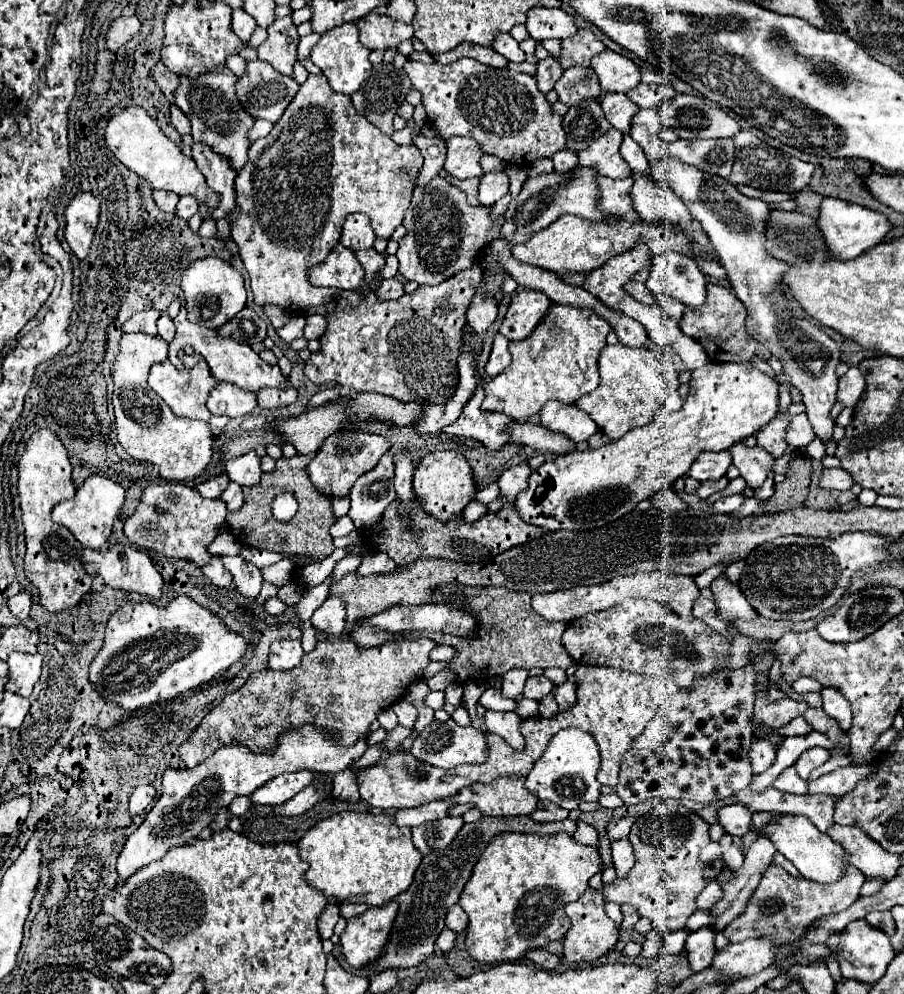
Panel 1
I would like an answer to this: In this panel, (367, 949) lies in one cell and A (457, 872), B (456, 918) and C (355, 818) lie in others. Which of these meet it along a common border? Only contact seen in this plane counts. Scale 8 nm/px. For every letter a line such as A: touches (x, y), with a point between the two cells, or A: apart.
A: touches (386, 942)
B: apart
C: touches (382, 905)

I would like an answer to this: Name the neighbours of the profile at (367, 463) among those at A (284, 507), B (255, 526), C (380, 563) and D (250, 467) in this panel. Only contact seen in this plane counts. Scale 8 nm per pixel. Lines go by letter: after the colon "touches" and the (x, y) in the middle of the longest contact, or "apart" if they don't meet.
A: apart
B: touches (312, 482)
C: apart
D: apart

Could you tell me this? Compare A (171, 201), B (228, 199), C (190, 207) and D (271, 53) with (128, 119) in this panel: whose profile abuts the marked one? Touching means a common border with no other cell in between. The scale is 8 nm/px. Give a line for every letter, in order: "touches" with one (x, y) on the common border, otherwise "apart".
A: touches (168, 190)
B: touches (206, 183)
C: touches (192, 195)
D: apart

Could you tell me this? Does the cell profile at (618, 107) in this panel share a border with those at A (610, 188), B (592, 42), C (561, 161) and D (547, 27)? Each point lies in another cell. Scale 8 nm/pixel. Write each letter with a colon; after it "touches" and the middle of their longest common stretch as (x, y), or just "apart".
A: apart
B: apart
C: apart
D: apart

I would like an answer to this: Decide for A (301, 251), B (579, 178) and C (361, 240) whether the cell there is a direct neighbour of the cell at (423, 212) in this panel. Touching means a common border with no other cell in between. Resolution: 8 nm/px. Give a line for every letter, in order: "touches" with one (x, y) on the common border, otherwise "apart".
A: touches (409, 205)
B: touches (501, 226)
C: apart

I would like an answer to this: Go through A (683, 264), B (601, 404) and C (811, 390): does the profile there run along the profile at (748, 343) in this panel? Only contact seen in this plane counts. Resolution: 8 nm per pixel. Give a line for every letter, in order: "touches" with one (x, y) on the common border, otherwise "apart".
A: touches (703, 303)
B: apart
C: touches (745, 323)

